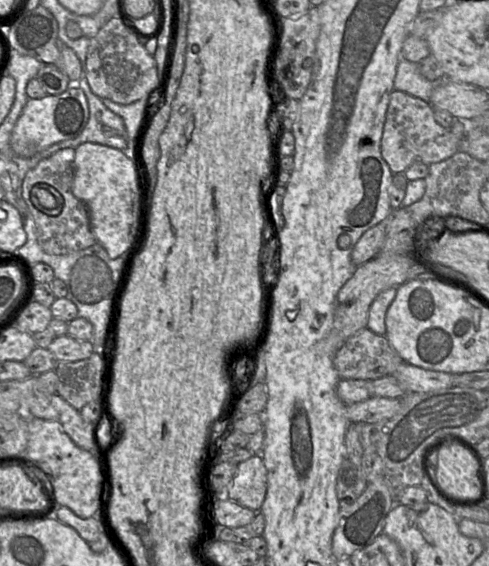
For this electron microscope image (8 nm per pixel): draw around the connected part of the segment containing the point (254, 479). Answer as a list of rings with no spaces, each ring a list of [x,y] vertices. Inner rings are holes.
[[[254,454],[248,460],[237,465],[237,472],[233,480],[227,486],[225,496],[242,506],[260,512],[267,493],[267,469],[261,454]]]

